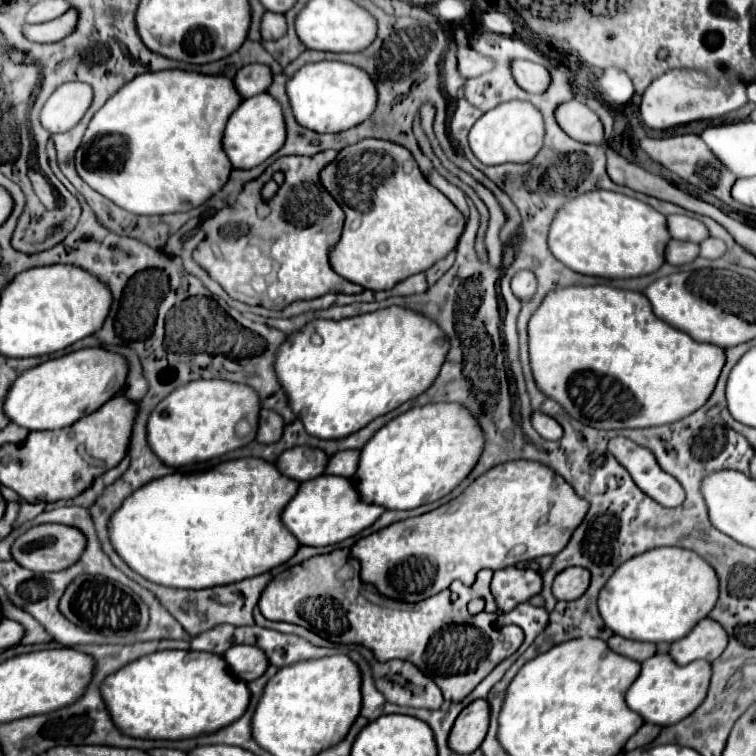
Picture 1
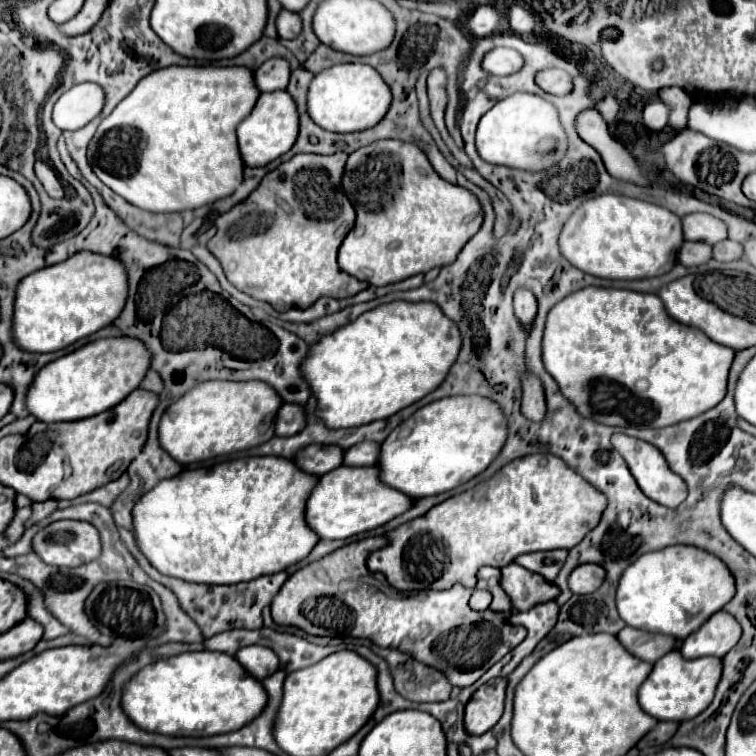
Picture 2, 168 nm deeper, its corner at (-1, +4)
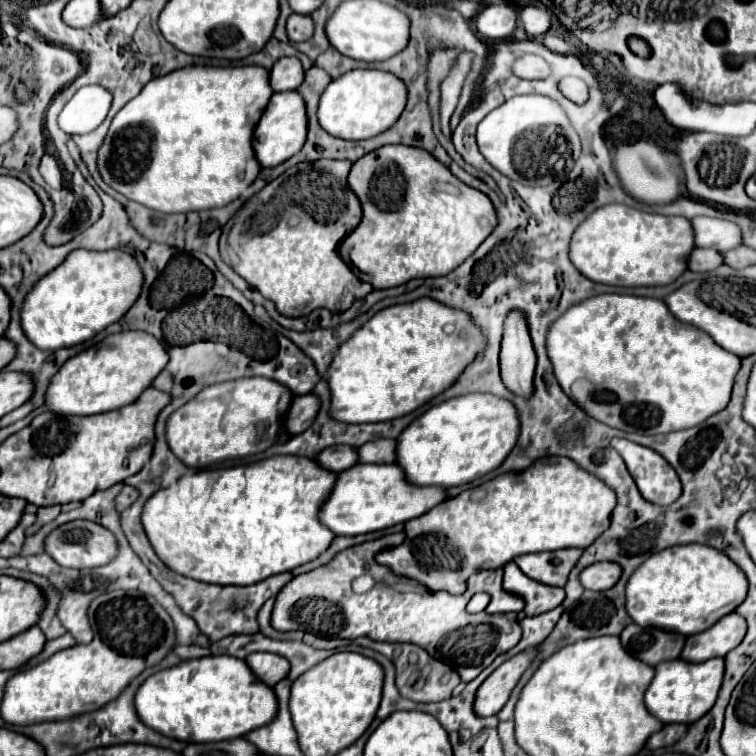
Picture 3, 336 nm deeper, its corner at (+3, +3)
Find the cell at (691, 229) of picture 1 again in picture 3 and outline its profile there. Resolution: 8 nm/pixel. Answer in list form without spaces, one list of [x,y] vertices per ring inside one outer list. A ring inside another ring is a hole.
[[[695,217],[693,221],[695,229],[695,245],[697,247],[713,247],[721,253],[727,249],[735,249],[743,243],[739,225],[725,221],[725,219],[709,219],[709,217]]]

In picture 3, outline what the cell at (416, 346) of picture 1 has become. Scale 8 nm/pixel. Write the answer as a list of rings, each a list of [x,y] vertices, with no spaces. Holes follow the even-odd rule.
[[[427,297],[413,303],[387,307],[373,315],[349,341],[337,349],[327,377],[333,393],[329,413],[343,423],[379,423],[407,415],[453,385],[457,375],[461,375],[463,369],[483,351],[485,335],[481,333],[481,327],[461,309],[449,309],[447,305]]]

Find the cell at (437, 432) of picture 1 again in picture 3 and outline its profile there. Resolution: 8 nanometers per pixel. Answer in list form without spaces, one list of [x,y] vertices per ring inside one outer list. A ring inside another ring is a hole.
[[[491,393],[453,397],[425,411],[401,433],[401,437],[397,439],[397,463],[405,469],[407,481],[413,485],[443,485],[443,487],[465,485],[497,469],[517,443],[517,437],[519,437],[519,413],[511,401]]]

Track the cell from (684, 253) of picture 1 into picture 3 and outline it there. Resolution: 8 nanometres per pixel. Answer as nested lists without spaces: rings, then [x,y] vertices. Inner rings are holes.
[[[693,249],[689,257],[689,269],[697,273],[707,273],[723,265],[723,255],[717,249]]]

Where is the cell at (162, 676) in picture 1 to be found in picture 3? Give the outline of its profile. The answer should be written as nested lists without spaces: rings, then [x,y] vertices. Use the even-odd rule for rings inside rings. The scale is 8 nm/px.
[[[209,655],[163,669],[139,687],[135,709],[147,727],[187,743],[217,743],[237,739],[267,725],[277,715],[277,697],[269,685],[257,681],[249,665],[237,657]]]

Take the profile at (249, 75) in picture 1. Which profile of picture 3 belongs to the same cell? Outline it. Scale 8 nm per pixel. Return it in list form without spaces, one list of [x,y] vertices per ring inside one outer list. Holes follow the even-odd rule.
[[[281,57],[271,69],[271,87],[275,91],[293,91],[305,79],[305,71],[297,57]]]

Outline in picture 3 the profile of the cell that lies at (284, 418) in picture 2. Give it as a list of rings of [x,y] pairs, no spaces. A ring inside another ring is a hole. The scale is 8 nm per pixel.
[[[313,393],[295,397],[293,405],[289,409],[289,415],[287,415],[289,433],[297,435],[297,433],[309,429],[309,425],[313,423],[313,417],[317,417],[319,405],[321,405],[321,401],[317,401],[317,395],[313,395]]]

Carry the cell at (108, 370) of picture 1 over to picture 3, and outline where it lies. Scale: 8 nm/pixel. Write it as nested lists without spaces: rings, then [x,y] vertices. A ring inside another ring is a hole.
[[[121,331],[71,357],[51,379],[45,403],[61,415],[97,415],[133,403],[169,361],[165,345],[149,333]]]

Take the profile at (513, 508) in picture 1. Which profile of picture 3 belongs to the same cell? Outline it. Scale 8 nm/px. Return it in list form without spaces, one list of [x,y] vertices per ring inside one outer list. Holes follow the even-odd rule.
[[[545,457],[523,471],[497,475],[495,479],[475,489],[467,489],[457,497],[445,499],[429,513],[407,521],[405,541],[399,547],[381,551],[375,559],[377,563],[391,567],[393,573],[411,577],[421,585],[429,587],[431,591],[447,591],[451,595],[461,595],[467,589],[469,575],[481,569],[503,567],[517,555],[557,551],[569,547],[585,549],[609,527],[609,519],[615,505],[617,495],[597,475],[587,473],[569,457]]]

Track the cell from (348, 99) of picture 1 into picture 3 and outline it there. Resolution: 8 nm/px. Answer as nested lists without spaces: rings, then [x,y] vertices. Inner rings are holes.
[[[355,69],[339,79],[333,79],[319,101],[319,123],[333,137],[361,141],[375,137],[389,129],[403,113],[407,101],[405,83],[385,71],[377,69]]]

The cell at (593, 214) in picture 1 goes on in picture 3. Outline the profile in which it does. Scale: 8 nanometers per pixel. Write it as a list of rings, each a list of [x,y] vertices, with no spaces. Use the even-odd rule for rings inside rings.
[[[605,205],[593,211],[581,227],[573,233],[569,257],[573,265],[591,281],[617,285],[617,287],[653,287],[653,285],[669,285],[673,283],[685,269],[691,249],[695,247],[693,225],[685,217],[665,217],[655,213],[645,213],[627,205]]]

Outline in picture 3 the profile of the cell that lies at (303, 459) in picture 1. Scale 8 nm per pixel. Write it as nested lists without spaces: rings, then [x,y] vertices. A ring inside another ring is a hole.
[[[333,445],[321,451],[317,461],[325,469],[341,473],[343,469],[351,469],[353,465],[357,465],[357,449],[353,449],[351,445]]]

